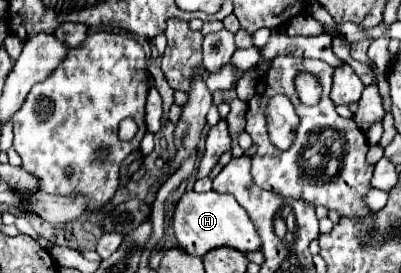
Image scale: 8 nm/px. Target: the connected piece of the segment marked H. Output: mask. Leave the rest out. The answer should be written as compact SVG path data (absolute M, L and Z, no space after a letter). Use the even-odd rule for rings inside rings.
M215 190L203 194L185 192L175 206L173 230L179 248L183 248L191 256L205 256L209 250L221 246L231 246L245 254L261 250L261 238L257 234L257 228L251 222L249 214L243 210L243 206L239 206L239 202L231 194L221 194Z

